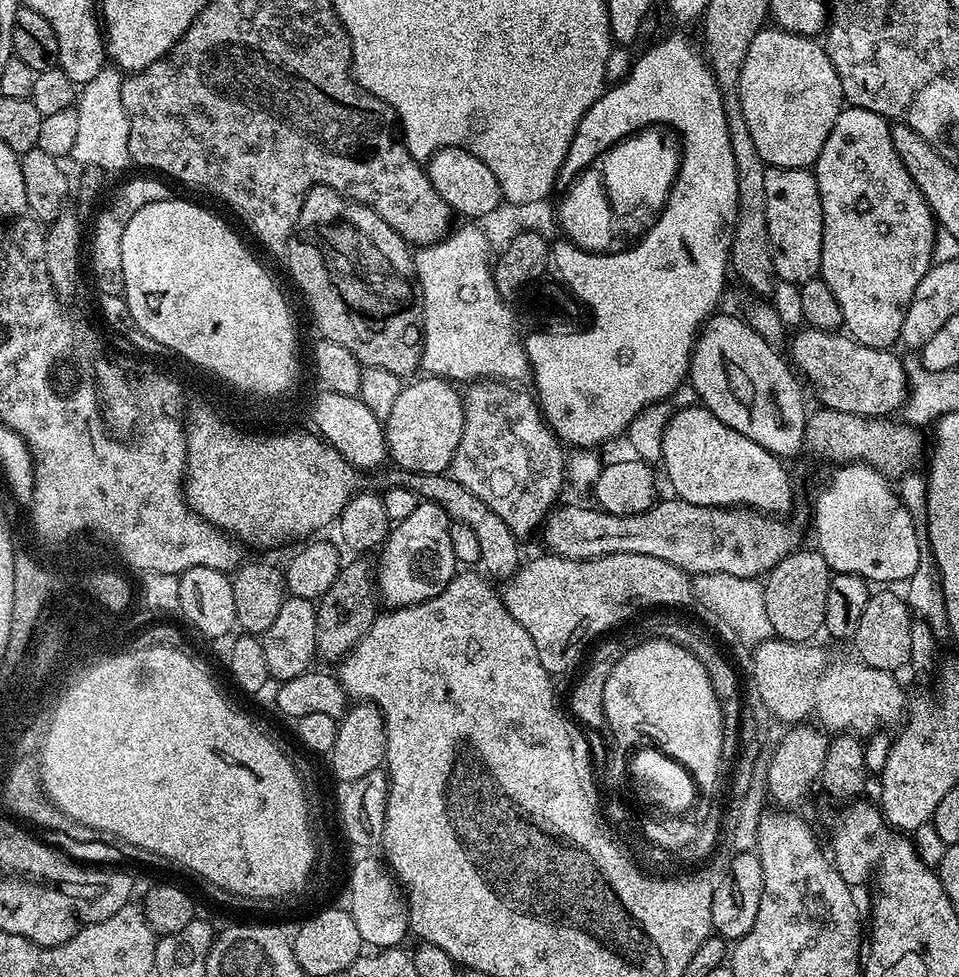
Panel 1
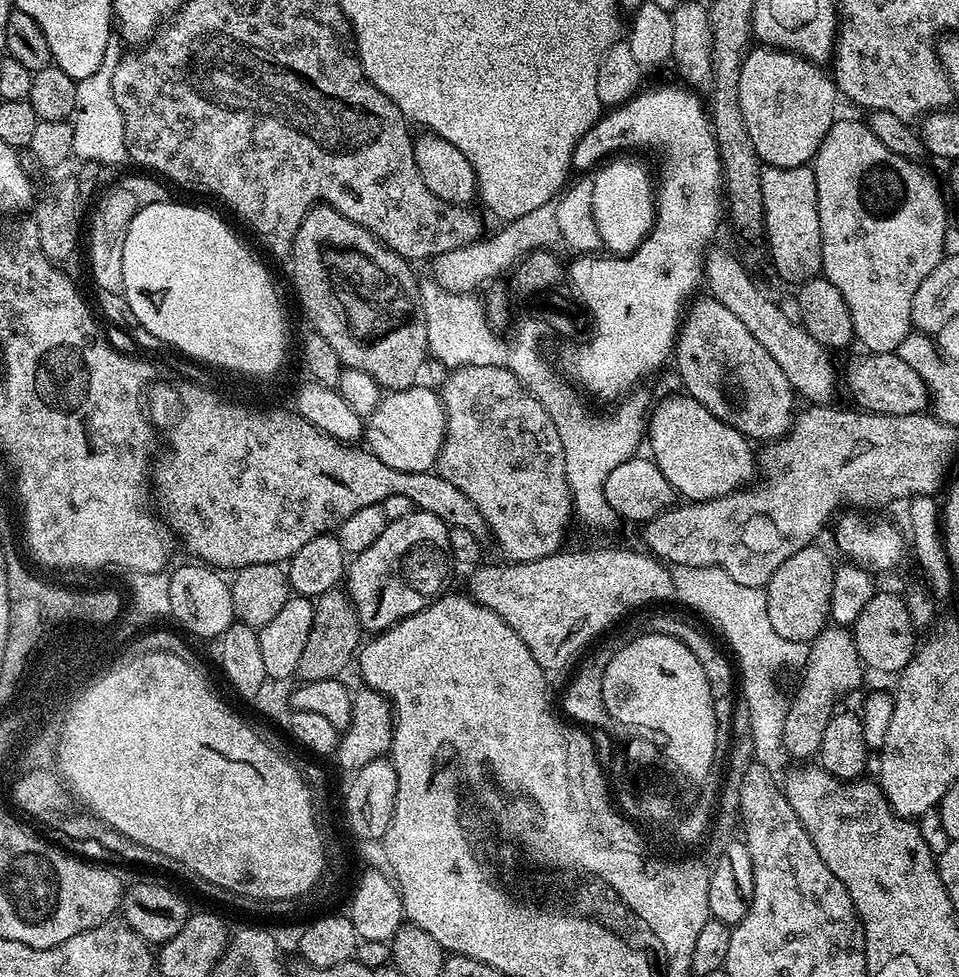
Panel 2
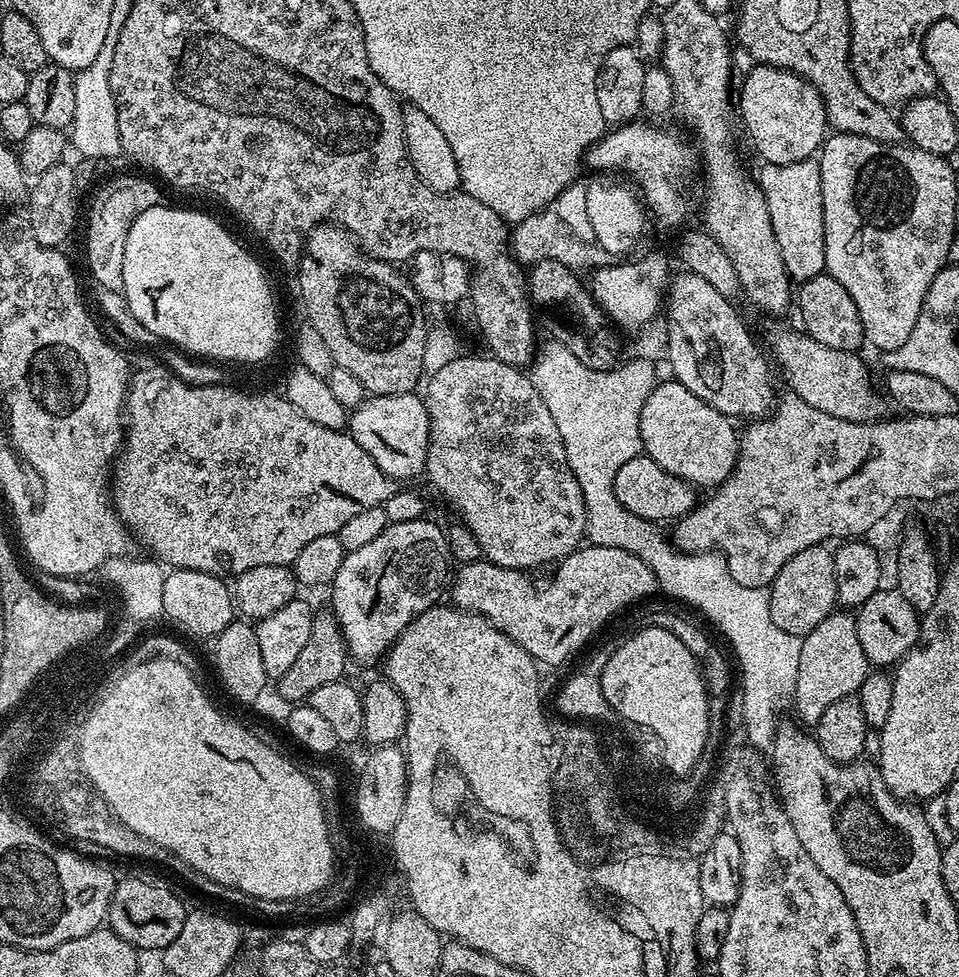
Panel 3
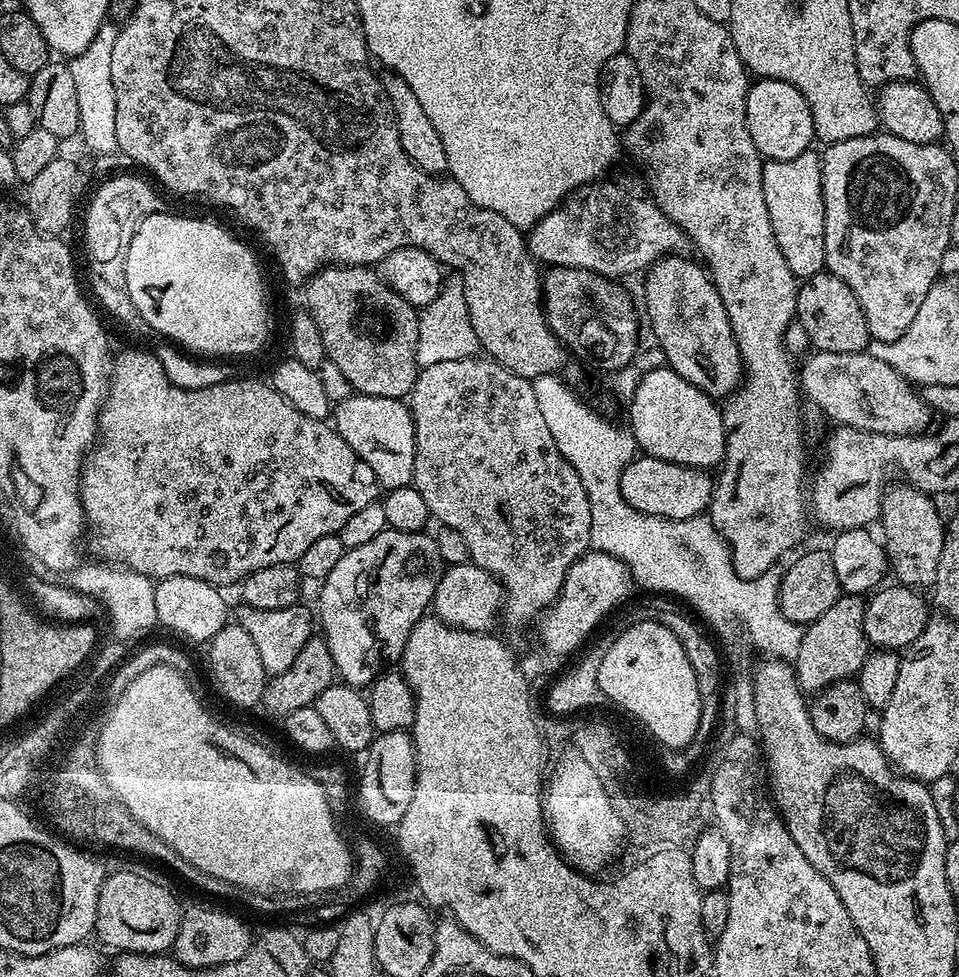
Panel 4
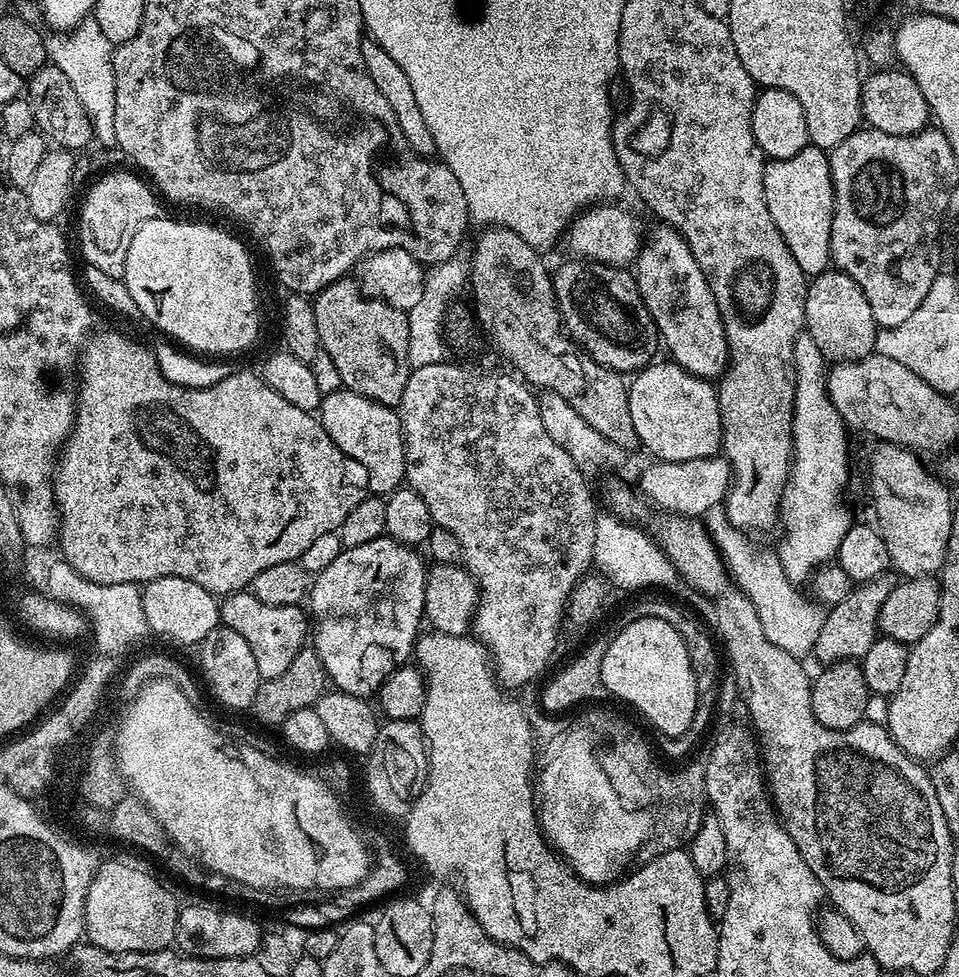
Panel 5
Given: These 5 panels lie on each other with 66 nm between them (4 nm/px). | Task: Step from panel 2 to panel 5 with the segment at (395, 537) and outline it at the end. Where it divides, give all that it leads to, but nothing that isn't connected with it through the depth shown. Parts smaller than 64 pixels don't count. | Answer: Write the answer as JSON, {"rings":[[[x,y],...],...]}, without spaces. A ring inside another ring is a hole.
{"rings":[[[385,534],[374,538],[374,542],[365,542],[363,546],[354,546],[353,548],[343,549],[343,552],[338,554],[338,558],[330,566],[326,566],[321,572],[315,573],[314,579],[310,584],[310,605],[312,604],[312,612],[310,608],[310,616],[314,621],[314,647],[318,658],[322,658],[322,666],[324,673],[328,675],[331,687],[338,692],[345,692],[346,694],[354,694],[355,696],[363,696],[365,698],[372,698],[377,695],[382,686],[382,682],[386,682],[386,678],[392,673],[395,668],[407,665],[410,657],[413,655],[416,647],[416,641],[421,635],[422,621],[424,620],[424,599],[426,598],[426,578],[428,577],[426,571],[425,557],[419,556],[415,547],[407,544],[399,544],[393,540],[391,536]]]}

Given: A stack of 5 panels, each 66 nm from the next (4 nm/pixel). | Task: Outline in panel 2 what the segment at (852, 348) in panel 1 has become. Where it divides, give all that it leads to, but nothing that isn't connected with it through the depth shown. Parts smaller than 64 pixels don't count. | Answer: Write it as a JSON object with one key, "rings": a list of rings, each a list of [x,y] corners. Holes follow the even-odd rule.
{"rings":[[[868,352],[860,355],[864,356],[850,361],[848,369],[842,372],[843,383],[844,380],[848,383],[848,392],[857,409],[895,416],[929,411],[930,391],[926,382],[896,352]]]}

